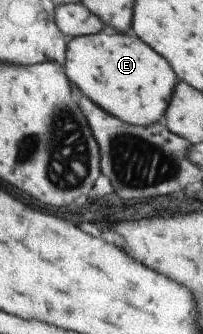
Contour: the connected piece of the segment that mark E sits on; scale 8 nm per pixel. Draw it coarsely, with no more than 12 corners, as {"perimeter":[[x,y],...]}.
{"perimeter":[[129,32],[67,39],[62,67],[135,127],[163,119],[177,82]]}

